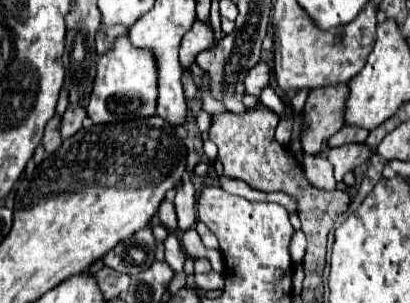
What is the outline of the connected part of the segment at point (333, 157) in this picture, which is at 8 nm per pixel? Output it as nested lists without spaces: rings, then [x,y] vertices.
[[[349,144],[349,146],[339,146],[339,148],[331,148],[327,158],[329,162],[335,166],[335,180],[341,182],[341,178],[355,170],[357,166],[361,166],[363,162],[369,160],[369,156],[375,150],[367,144]]]

